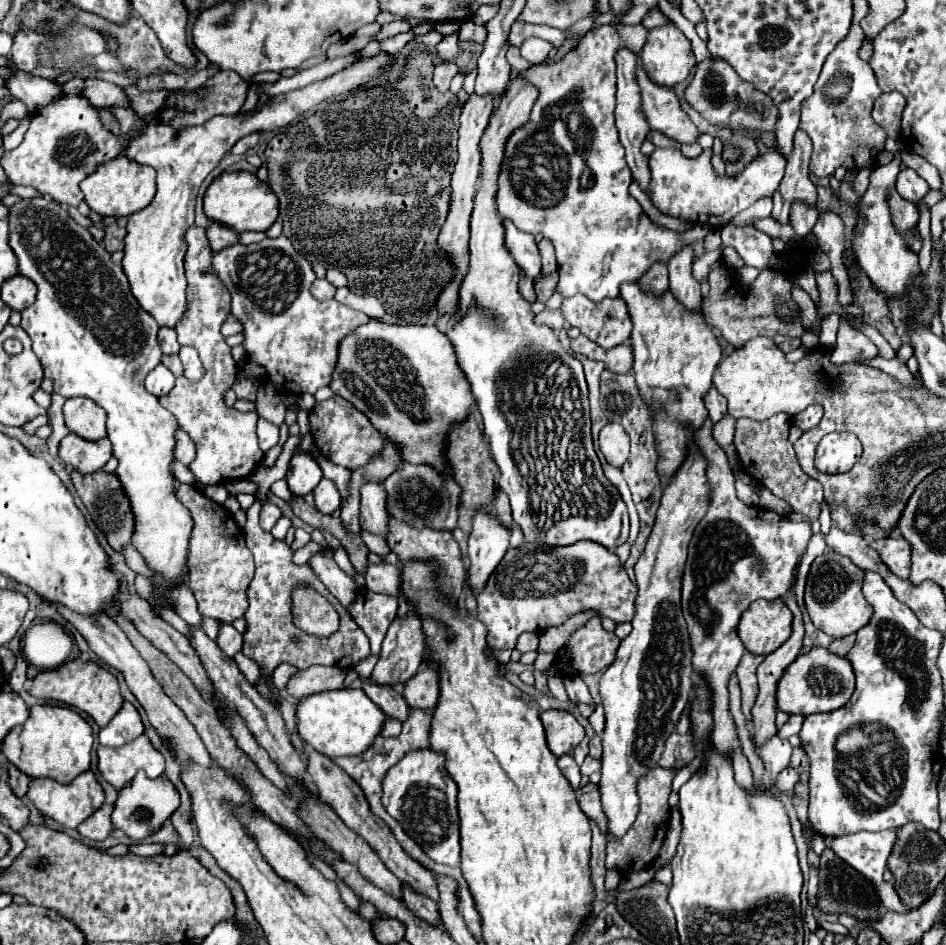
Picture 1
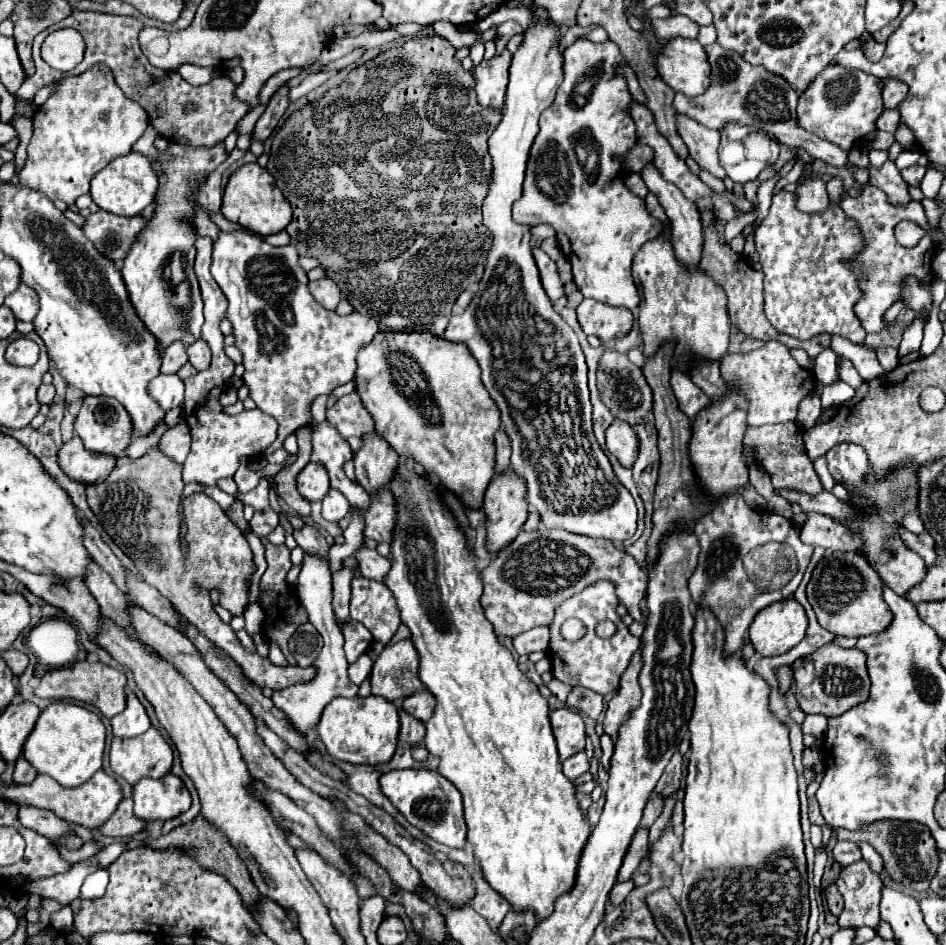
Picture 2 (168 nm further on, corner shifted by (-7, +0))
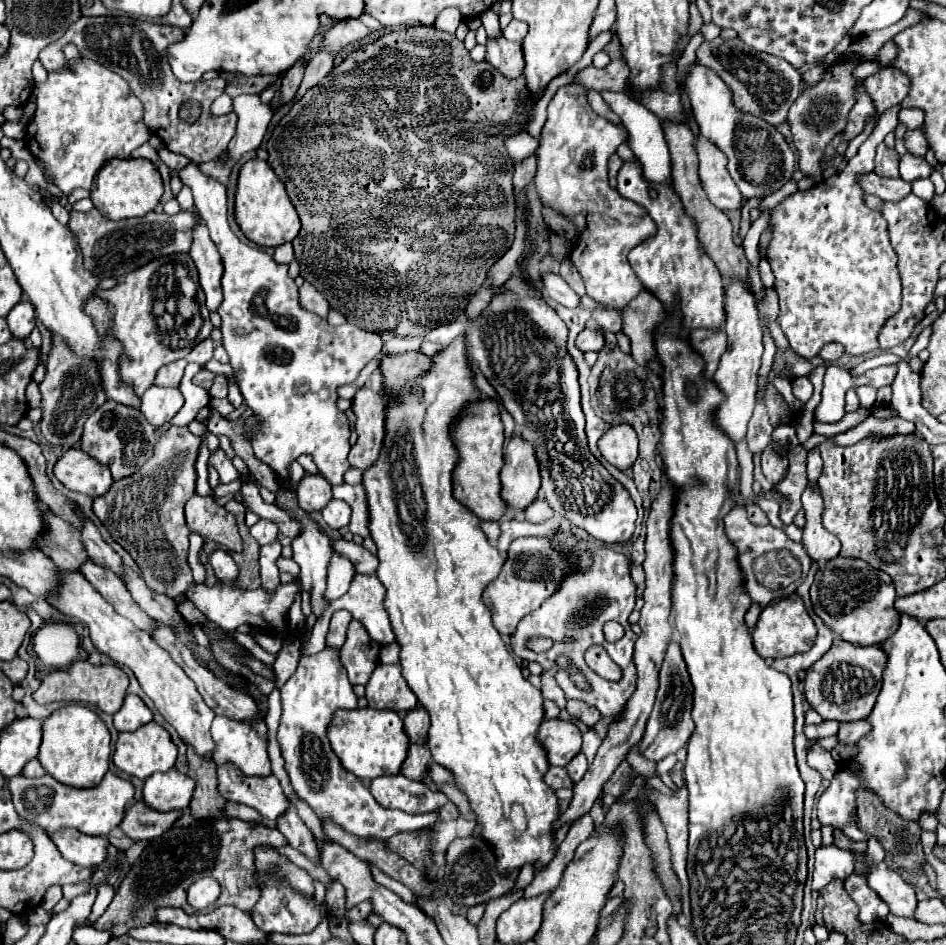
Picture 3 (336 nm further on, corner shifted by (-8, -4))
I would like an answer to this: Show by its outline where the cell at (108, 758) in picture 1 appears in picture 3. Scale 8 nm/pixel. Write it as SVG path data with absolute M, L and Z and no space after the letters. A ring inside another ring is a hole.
M155 722L145 724L137 732L121 732L115 744L115 752L113 752L113 764L121 772L127 772L129 776L135 776L141 780L149 778L153 772L171 770L175 766L175 760L177 760L177 746L171 742L169 732Z

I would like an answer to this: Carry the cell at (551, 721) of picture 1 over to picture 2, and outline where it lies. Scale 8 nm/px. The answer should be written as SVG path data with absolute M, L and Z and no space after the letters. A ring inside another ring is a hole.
M570 708L554 710L550 712L550 724L552 724L552 734L556 738L556 744L558 744L560 762L584 750L586 734L584 734L584 722L578 712Z

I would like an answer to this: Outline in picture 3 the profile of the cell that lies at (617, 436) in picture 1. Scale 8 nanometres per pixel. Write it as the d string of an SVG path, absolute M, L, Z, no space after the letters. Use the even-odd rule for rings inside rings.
M619 424L619 426L611 426L599 440L599 448L603 458L619 468L619 470L627 470L633 466L633 462L639 456L639 444L637 444L637 432L633 428L629 428L629 424Z

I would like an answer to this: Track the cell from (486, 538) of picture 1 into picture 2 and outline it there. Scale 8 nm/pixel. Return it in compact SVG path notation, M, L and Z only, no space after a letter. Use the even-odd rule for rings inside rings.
M508 468L502 474L496 474L490 482L484 498L484 512L486 512L486 530L488 530L488 550L498 552L504 544L512 542L516 534L522 530L528 518L528 502L526 502L526 484Z

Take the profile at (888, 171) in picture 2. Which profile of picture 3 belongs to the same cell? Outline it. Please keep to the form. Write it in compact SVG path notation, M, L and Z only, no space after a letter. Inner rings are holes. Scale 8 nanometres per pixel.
M879 144L875 156L875 174L883 178L899 178L899 156L895 150L889 150L885 144Z

